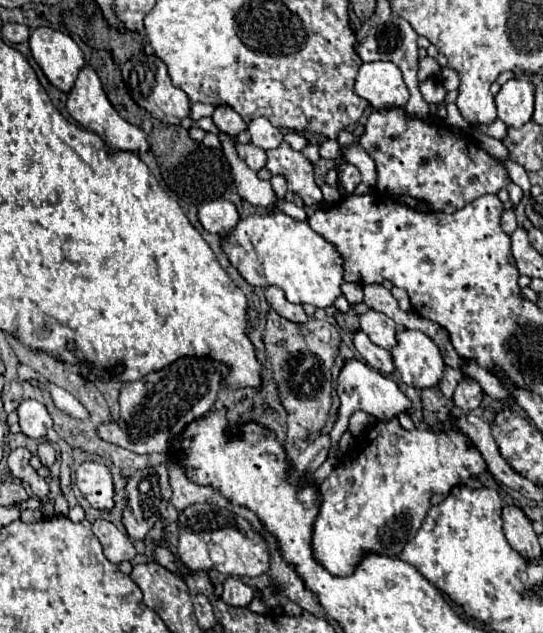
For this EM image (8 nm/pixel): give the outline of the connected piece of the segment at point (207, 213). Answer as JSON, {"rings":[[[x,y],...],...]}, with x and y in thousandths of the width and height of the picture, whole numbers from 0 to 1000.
{"rings":[[[400,314],[370,324],[363,330],[363,343],[374,362],[385,368],[418,368],[440,349],[440,336],[433,324],[414,314]]]}

